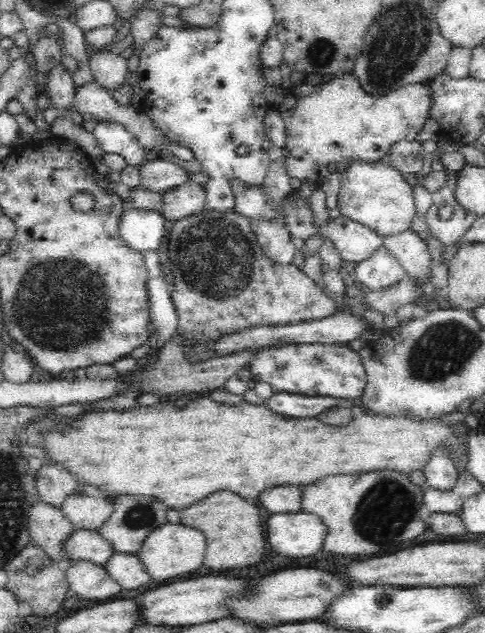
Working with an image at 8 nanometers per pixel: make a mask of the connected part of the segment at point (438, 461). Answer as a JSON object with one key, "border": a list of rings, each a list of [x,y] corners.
{"border":[[[435,449],[427,459],[422,474],[430,479],[433,488],[441,491],[451,490],[458,479],[458,471],[453,462],[447,449]]]}

